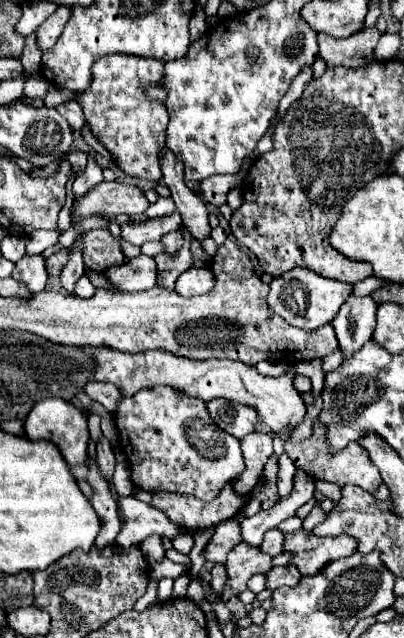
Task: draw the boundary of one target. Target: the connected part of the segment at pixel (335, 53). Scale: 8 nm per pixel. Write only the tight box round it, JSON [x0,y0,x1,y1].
[319,28,381,70]

